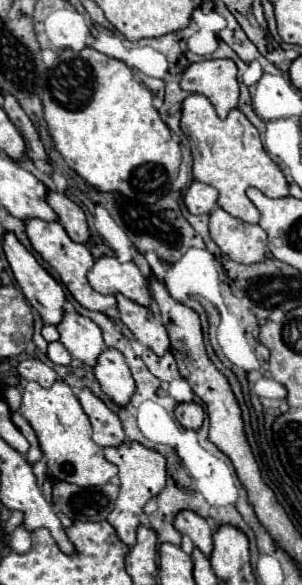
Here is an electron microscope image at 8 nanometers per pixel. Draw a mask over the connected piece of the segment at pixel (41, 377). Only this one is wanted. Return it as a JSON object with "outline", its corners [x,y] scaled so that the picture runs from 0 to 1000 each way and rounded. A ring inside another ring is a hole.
{"outline":[[[99,612],[99,615],[79,615],[60,622],[60,639],[86,650],[113,650],[126,653],[132,660],[146,663],[166,663],[185,650],[192,650],[192,639],[179,636],[179,629],[166,629],[159,622],[119,615],[119,612]]]}

